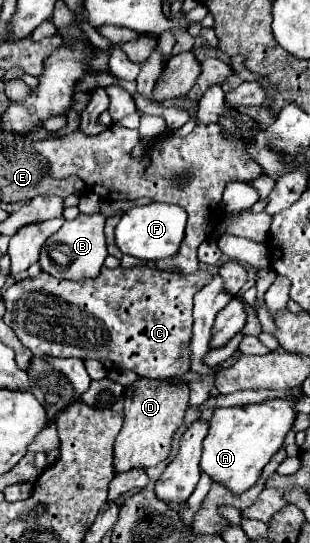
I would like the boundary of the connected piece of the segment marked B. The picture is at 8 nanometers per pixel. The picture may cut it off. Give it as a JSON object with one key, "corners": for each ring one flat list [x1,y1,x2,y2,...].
{"corners":[[78,215,74,221,66,221,56,235,52,235,42,251,40,251,40,269,50,273,56,279,70,279,70,281,80,281,80,279,94,279,102,263,106,259,106,239,104,239,104,217,98,215]]}

